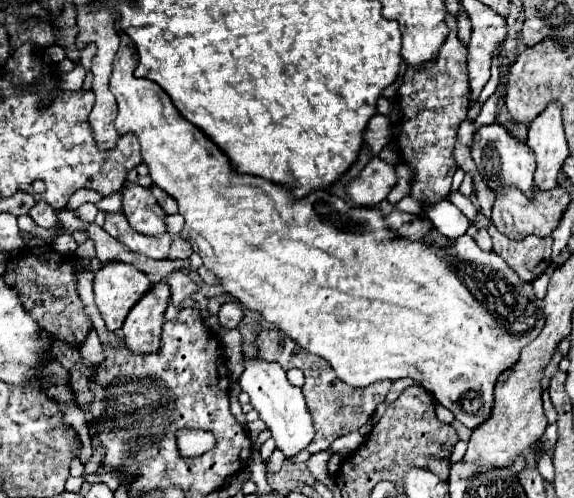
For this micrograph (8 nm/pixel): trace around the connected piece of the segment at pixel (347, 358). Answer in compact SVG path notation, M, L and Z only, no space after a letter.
M121 42L119 52L117 52L113 62L113 76L111 76L111 92L115 94L115 100L117 100L117 106L119 106L115 128L117 128L119 134L127 134L127 132L137 134L139 144L141 144L141 156L143 156L143 162L147 164L147 168L149 168L149 174L151 174L153 182L177 200L179 214L185 216L185 226L181 230L181 236L191 242L195 252L199 252L199 256L203 260L203 266L219 278L223 290L227 294L231 294L233 298L237 298L247 310L259 312L267 322L275 324L283 334L293 338L301 348L305 348L311 354L317 354L317 356L325 358L331 364L331 368L335 370L335 374L345 384L361 388L361 386L369 386L377 380L385 380L385 378L397 380L397 378L409 376L409 378L417 380L427 392L431 392L439 400L439 404L449 408L455 414L455 418L459 422L463 422L469 430L473 430L475 426L485 422L485 418L491 414L493 386L495 386L497 376L519 360L521 348L527 346L531 340L535 340L537 334L541 332L543 324L545 324L543 302L535 298L531 284L523 282L497 254L493 254L491 250L481 250L475 244L475 240L467 234L457 238L455 246L447 248L447 250L437 248L437 246L429 246L423 240L407 242L407 240L395 238L395 234L391 234L387 230L387 226L383 222L383 216L377 210L351 206L345 200L329 194L327 190L315 190L315 192L309 192L307 196L297 200L295 190L291 186L281 186L281 184L275 184L275 182L265 180L261 176L235 172L231 160L227 158L227 154L219 146L215 146L215 142L211 138L207 138L199 128L195 128L187 120L183 120L183 116L179 114L179 110L171 102L171 98L165 94L165 90L159 84L155 84L151 80L137 80L133 76L137 61L138 57L135 49Z

